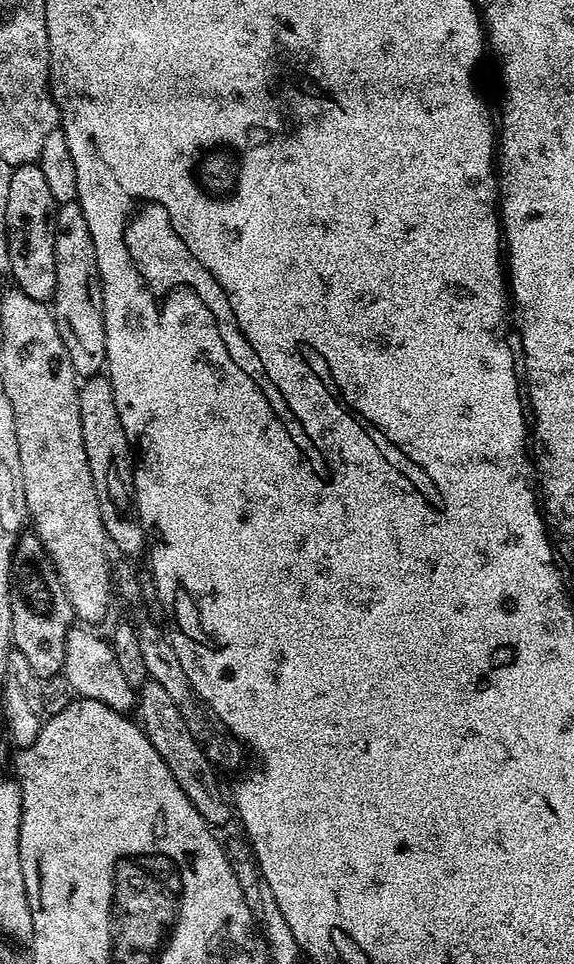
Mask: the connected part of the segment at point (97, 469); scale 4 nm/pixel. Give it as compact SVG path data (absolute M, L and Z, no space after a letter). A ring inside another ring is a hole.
M97 374L81 379L78 387L80 393L78 394L78 410L80 411L80 417L82 418L82 442L86 446L86 462L90 462L90 478L94 478L94 490L98 494L98 506L102 510L102 526L104 531L108 533L108 539L113 549L121 548L121 553L132 554L128 552L140 552L145 551L146 548L146 533L144 525L140 523L140 517L136 510L136 477L134 475L134 449L132 444L126 438L126 430L122 430L122 418L118 418L118 402L114 402L114 386L108 380L107 375Z

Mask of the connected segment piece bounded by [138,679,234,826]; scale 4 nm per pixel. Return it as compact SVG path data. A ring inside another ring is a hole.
M147 679L138 690L139 712L138 723L144 729L146 738L150 738L150 746L158 750L170 774L174 774L174 782L178 782L182 794L190 798L194 810L198 810L198 814L202 814L205 822L213 826L226 823L231 816L233 819L233 805L230 800L230 805L228 805L228 800L224 797L223 790L220 789L220 780L216 777L217 769L209 760L208 755L204 753L204 744L186 726L178 706L174 706L170 694L166 694L166 690L158 682Z

